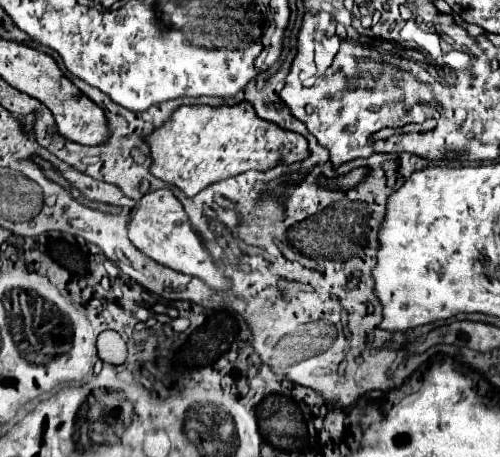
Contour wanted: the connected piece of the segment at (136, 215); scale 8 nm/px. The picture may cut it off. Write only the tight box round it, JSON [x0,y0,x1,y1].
[129,188,231,290]

